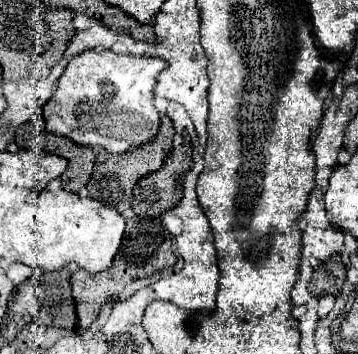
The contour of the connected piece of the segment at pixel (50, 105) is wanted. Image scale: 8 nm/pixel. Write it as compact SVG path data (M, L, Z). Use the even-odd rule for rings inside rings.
M84 50L66 64L54 96L44 104L44 116L68 114L68 108L74 108L74 118L72 122L60 120L60 128L52 128L52 118L46 118L46 126L52 134L68 136L80 146L98 146L112 154L140 146L152 140L160 126L160 114L152 104L152 90L164 68L166 62L160 58L118 56L112 50ZM92 90L104 90L104 94L94 94Z

